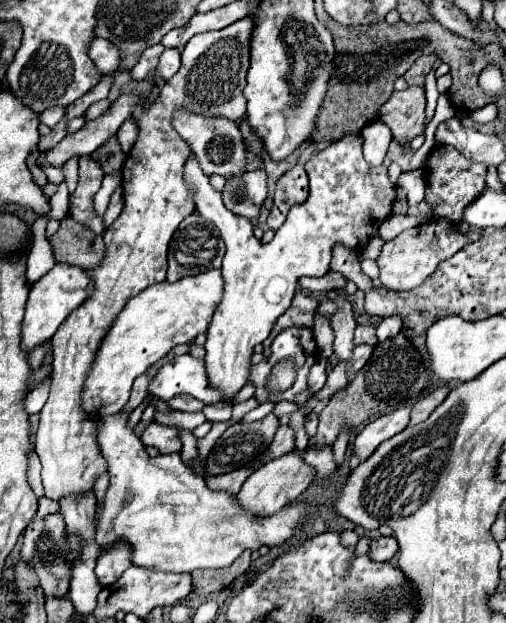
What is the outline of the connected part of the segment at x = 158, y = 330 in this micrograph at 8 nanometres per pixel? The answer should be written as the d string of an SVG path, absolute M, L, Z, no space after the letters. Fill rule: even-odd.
M207 270L197 276L187 276L175 284L159 282L129 298L97 350L81 394L83 410L93 416L117 414L129 400L135 376L143 374L151 364L167 356L173 346L191 344L197 334L207 332L211 316L221 298L221 270Z

